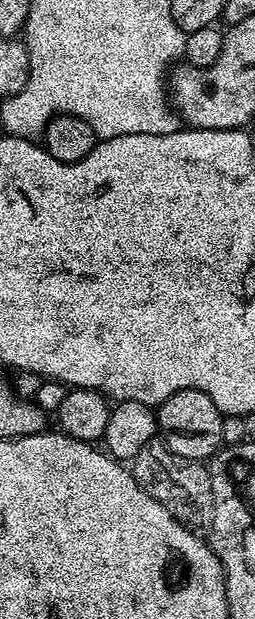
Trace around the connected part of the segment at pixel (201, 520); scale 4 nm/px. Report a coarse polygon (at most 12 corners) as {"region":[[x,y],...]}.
{"region":[[153,439],[131,462],[137,485],[180,524],[213,522],[208,467]]}

